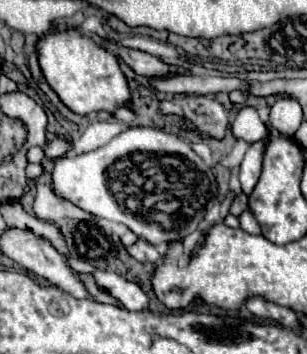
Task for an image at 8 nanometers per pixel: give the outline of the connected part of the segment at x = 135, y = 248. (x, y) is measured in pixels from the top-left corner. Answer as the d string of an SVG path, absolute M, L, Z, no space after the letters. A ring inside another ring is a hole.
M139 238L135 244L131 244L131 246L127 248L127 252L129 252L135 260L145 262L145 264L155 264L155 262L161 258L161 254L157 252L157 248L155 248L153 244L149 244L147 240L143 240L143 238Z

